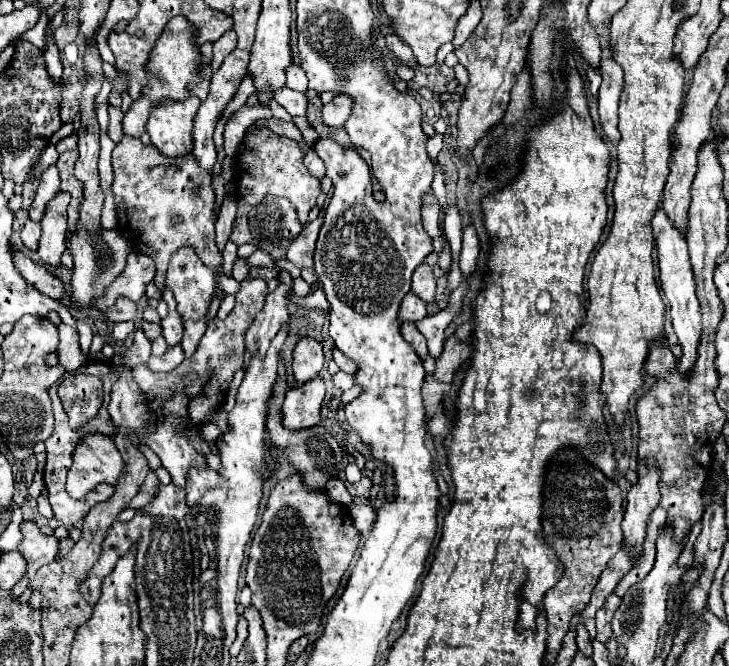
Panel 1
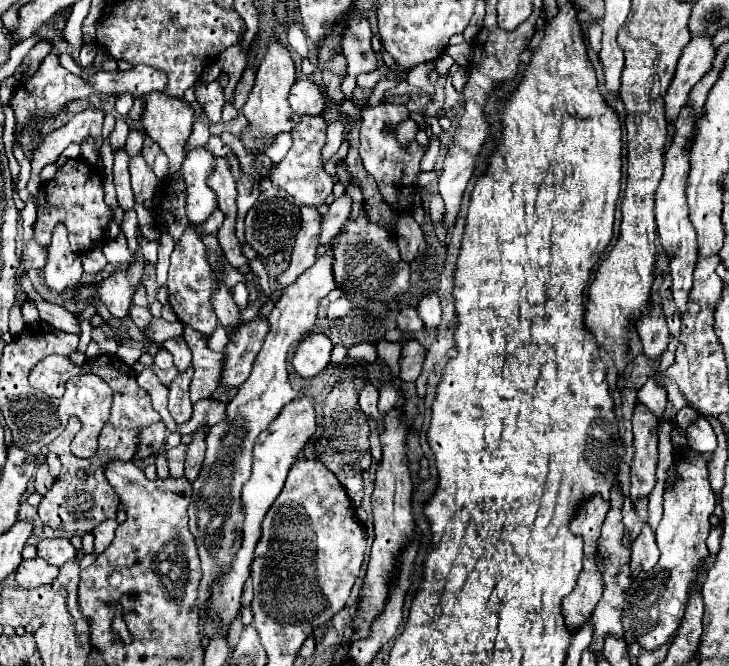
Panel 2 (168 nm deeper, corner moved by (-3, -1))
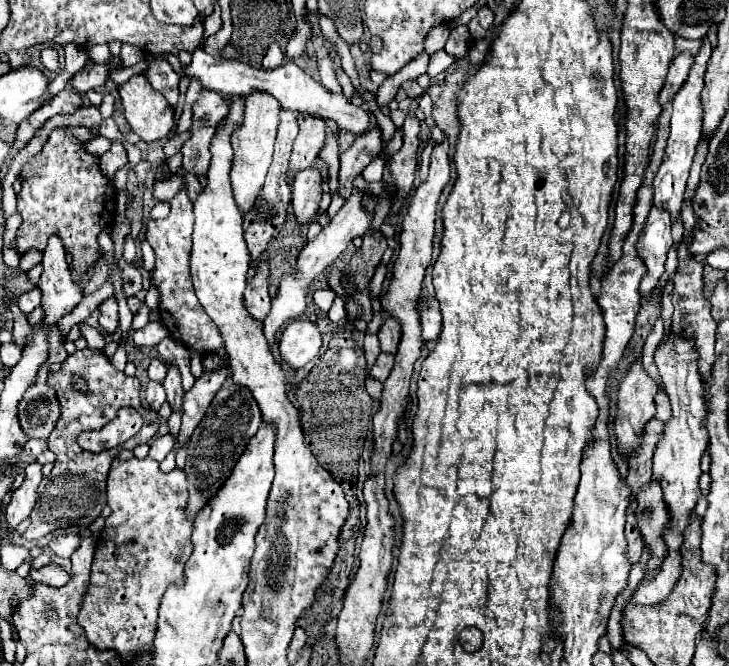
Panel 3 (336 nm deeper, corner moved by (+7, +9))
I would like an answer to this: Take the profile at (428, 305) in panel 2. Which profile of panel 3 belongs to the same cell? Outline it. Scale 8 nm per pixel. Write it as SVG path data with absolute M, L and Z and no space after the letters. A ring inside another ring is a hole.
M427 308L421 312L421 326L423 326L423 340L431 342L439 338L441 332L441 312L435 308Z

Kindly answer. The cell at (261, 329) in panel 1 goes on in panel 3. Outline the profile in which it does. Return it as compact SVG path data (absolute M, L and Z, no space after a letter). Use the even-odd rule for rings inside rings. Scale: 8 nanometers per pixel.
M301 170L293 180L293 210L297 222L313 222L319 218L319 202L323 196L321 190L323 174L319 170Z

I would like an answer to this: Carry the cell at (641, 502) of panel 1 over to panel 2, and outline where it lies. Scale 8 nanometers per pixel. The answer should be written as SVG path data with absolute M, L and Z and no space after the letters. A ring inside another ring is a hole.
M643 404L633 412L633 436L635 456L631 462L631 502L651 494L657 484L657 436L655 426L659 418L653 416Z

